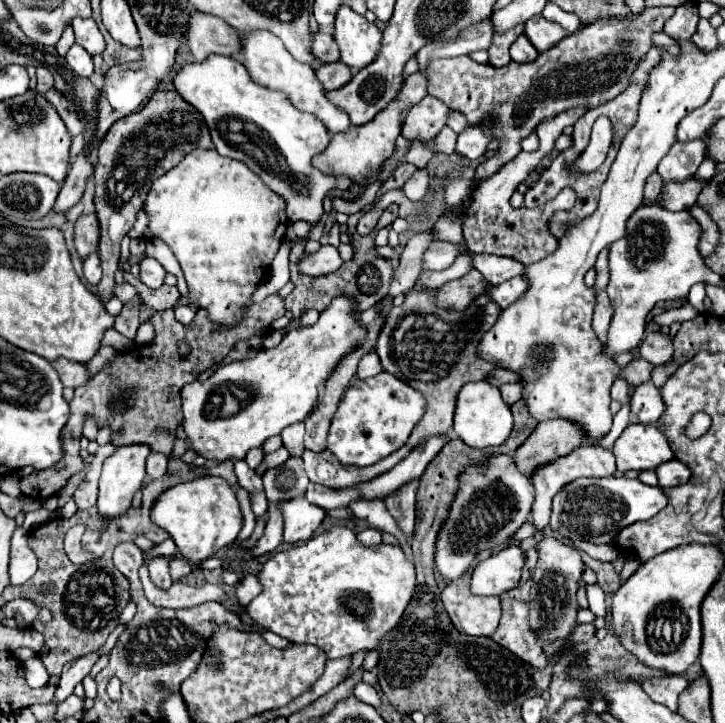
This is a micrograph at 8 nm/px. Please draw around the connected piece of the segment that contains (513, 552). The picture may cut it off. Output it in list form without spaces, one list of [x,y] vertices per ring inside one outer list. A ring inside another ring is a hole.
[[[512,544],[482,560],[472,574],[474,596],[500,596],[520,582],[524,552]]]

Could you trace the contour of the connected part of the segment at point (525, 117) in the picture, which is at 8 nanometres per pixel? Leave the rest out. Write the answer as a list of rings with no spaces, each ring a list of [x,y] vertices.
[[[662,6],[646,8],[638,16],[624,20],[598,20],[566,36],[530,64],[510,62],[502,68],[494,68],[490,64],[478,64],[470,56],[430,60],[424,68],[424,74],[428,74],[428,94],[442,100],[448,108],[462,112],[470,126],[480,126],[488,120],[494,124],[492,134],[500,144],[498,154],[476,168],[474,186],[500,170],[502,164],[514,160],[522,150],[520,142],[532,134],[540,122],[568,108],[598,108],[624,92],[638,60],[642,60],[654,44],[652,34],[660,32],[672,14],[672,6]]]

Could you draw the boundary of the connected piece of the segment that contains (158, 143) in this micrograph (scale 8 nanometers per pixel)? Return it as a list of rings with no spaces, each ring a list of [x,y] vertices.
[[[156,90],[154,96],[148,100],[148,104],[134,114],[128,114],[120,118],[118,122],[112,124],[104,140],[100,142],[98,148],[98,162],[94,168],[94,180],[96,180],[96,194],[94,194],[94,204],[96,204],[96,214],[100,220],[100,260],[104,268],[104,276],[98,284],[98,294],[102,304],[110,300],[112,288],[114,288],[114,272],[118,270],[120,262],[120,240],[122,236],[128,234],[128,230],[136,222],[136,212],[144,206],[144,200],[150,192],[150,186],[156,178],[160,178],[164,172],[174,168],[188,152],[194,148],[212,148],[210,132],[202,120],[202,116],[174,90]]]

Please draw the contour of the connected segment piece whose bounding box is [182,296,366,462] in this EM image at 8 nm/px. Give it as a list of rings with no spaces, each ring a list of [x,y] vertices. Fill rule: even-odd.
[[[338,296],[332,300],[332,304],[320,312],[320,320],[310,328],[300,328],[294,332],[288,332],[282,342],[272,350],[260,350],[254,358],[230,362],[214,370],[214,374],[206,382],[190,382],[182,388],[182,412],[184,412],[184,432],[192,440],[192,448],[196,454],[224,462],[230,458],[246,458],[246,452],[250,448],[260,448],[270,436],[280,434],[286,426],[306,420],[306,416],[312,412],[320,386],[342,356],[352,352],[358,342],[366,338],[366,328],[358,324],[354,308],[356,302],[346,296]]]

